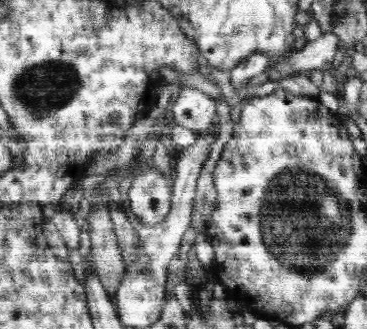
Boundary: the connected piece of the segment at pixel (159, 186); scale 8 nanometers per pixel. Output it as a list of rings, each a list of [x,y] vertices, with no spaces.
[[[153,167],[133,180],[129,189],[131,211],[145,225],[162,222],[171,209],[171,182]]]

